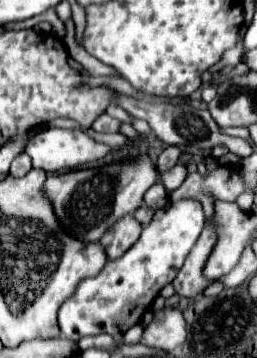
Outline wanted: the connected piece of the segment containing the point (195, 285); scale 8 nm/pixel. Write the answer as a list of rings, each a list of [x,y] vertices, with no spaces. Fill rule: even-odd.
[[[206,223],[206,227],[204,227],[202,235],[198,237],[196,245],[192,247],[184,267],[178,271],[176,279],[172,281],[178,295],[194,297],[194,295],[200,295],[210,285],[210,281],[206,281],[206,277],[202,275],[202,267],[204,267],[212,247],[214,247],[214,243],[216,243],[214,229]]]

